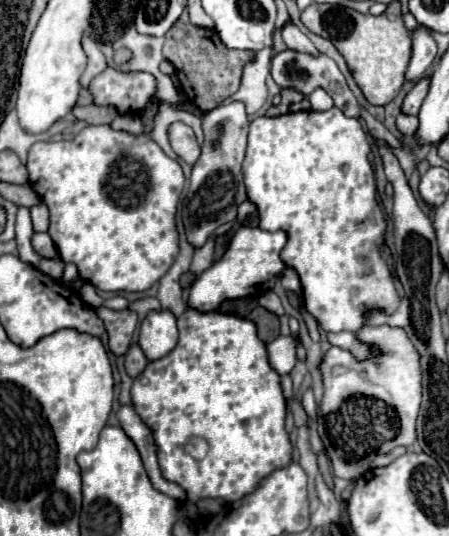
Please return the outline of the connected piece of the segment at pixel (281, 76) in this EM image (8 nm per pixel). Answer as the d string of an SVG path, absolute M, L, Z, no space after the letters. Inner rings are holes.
M285 50L285 52L277 52L271 60L271 74L275 78L275 82L281 86L281 88L295 88L299 90L301 94L309 96L315 88L323 88L335 102L335 106L339 110L343 110L347 116L351 118L359 118L361 116L361 106L357 104L353 92L349 90L347 82L345 82L345 76L341 74L341 70L337 68L337 64L327 58L325 54L319 54L319 56L307 56L303 52L295 52L295 50Z

